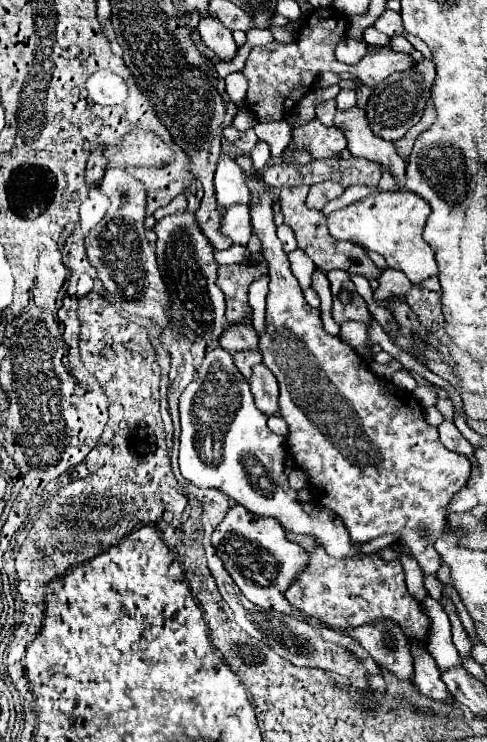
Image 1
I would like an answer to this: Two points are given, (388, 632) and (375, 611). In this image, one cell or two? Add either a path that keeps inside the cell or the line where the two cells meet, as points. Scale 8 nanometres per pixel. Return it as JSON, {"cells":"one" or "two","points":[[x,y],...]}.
{"cells":"two","points":[[342,631],[350,627],[367,625],[368,623],[393,621],[402,626],[403,634],[412,641]]}

